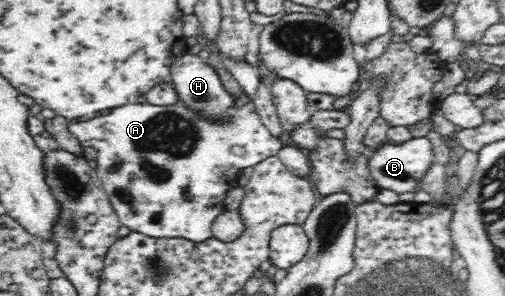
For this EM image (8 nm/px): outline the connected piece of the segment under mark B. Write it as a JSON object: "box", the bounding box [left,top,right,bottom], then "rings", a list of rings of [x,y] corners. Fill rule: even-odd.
{"box":[368,137,434,194],"rings":[[[426,137],[411,138],[403,144],[383,143],[369,154],[368,171],[371,180],[379,188],[389,188],[399,194],[409,192],[434,162],[432,145]]]}

